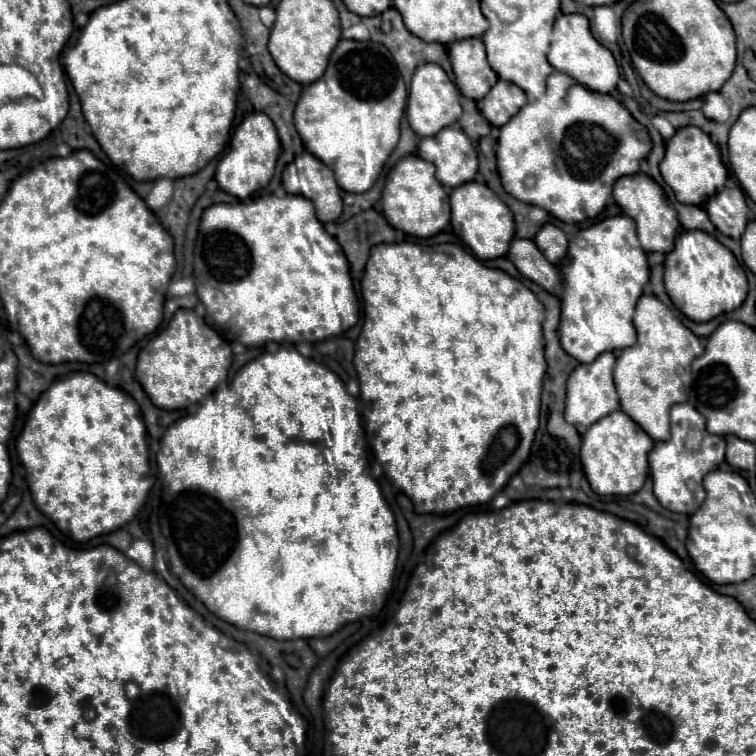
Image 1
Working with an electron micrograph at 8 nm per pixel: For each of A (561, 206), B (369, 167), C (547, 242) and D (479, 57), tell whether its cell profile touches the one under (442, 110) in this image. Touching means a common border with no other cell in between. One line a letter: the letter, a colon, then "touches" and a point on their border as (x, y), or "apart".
A: apart
B: touches (406, 102)
C: apart
D: touches (456, 86)

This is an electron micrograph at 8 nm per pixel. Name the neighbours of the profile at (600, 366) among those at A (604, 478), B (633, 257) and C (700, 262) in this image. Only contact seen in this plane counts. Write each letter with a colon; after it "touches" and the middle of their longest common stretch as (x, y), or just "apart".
A: touches (601, 418)
B: touches (597, 356)
C: apart

